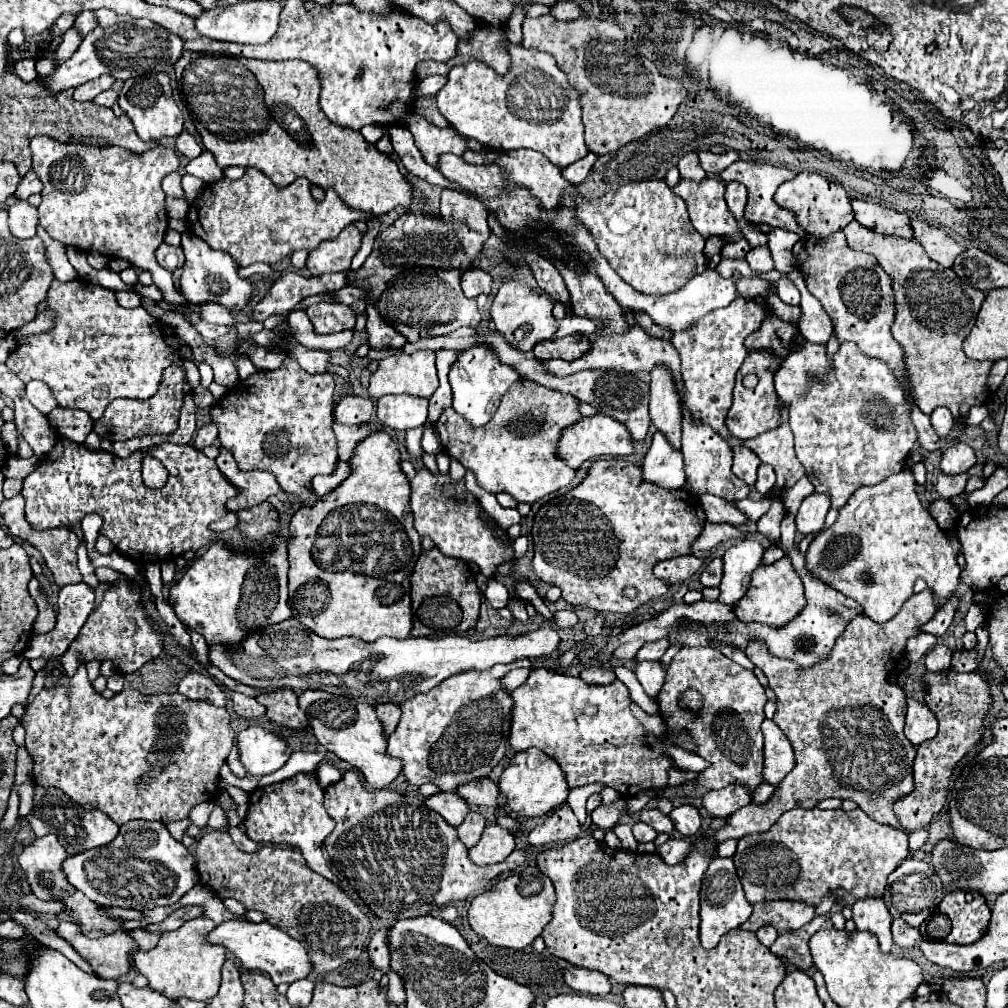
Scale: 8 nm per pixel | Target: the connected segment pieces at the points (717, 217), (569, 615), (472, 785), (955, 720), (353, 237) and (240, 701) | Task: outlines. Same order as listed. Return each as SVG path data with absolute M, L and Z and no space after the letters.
M709 177L703 183L681 179L673 193L685 199L689 219L705 239L711 235L723 235L727 243L737 241L739 223L727 209L725 183L719 177Z
M557 611L555 615L553 615L553 621L555 621L555 625L557 627L561 627L561 629L567 629L567 627L573 627L575 623L577 623L577 615L573 613L573 611Z
M483 777L483 779L475 779L475 781L469 781L465 785L459 785L455 789L455 793L459 797L463 797L469 805L485 805L485 807L497 807L497 785L489 779L489 777Z
M949 669L943 673L927 671L925 677L929 683L925 703L935 713L939 721L939 731L933 739L923 741L918 746L917 757L913 763L915 789L909 795L897 799L893 805L893 811L899 819L899 825L905 829L905 833L913 833L917 829L927 827L931 817L943 809L951 773L955 765L961 761L961 757L981 739L983 715L991 703L989 687L977 673L955 673Z
M347 225L335 239L325 241L325 245L319 245L319 249L309 255L307 269L311 271L311 275L347 271L351 259L359 251L359 245L361 231L355 225Z
M231 691L231 703L233 703L233 709L239 717L245 717L245 719L251 719L251 717L261 717L265 713L263 705L257 703L253 697L247 697L243 693L237 693L237 691Z

